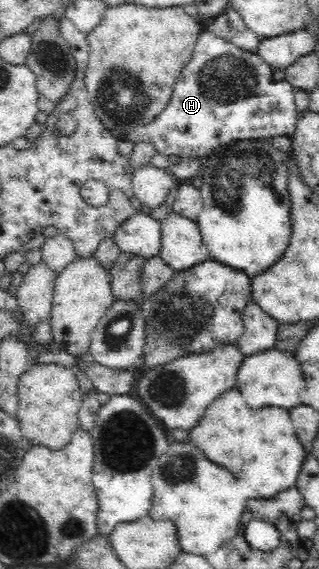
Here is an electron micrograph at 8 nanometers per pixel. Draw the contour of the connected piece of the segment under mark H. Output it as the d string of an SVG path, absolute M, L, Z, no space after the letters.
M206 30L199 33L191 60L176 80L168 105L148 125L138 125L125 132L133 142L151 141L156 152L164 156L175 155L180 159L201 160L215 151L244 140L292 137L296 129L299 111L295 104L295 87L288 81L274 80L274 69L257 52L240 49L233 43Z

